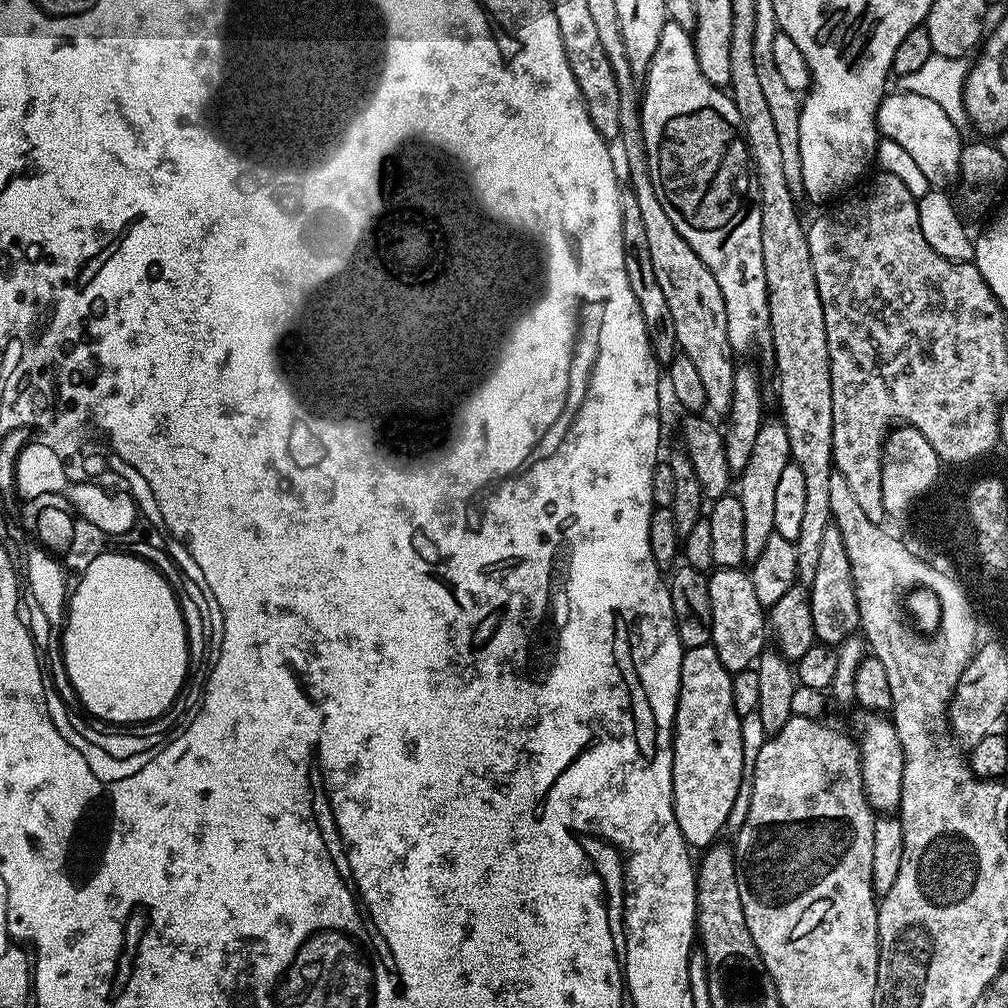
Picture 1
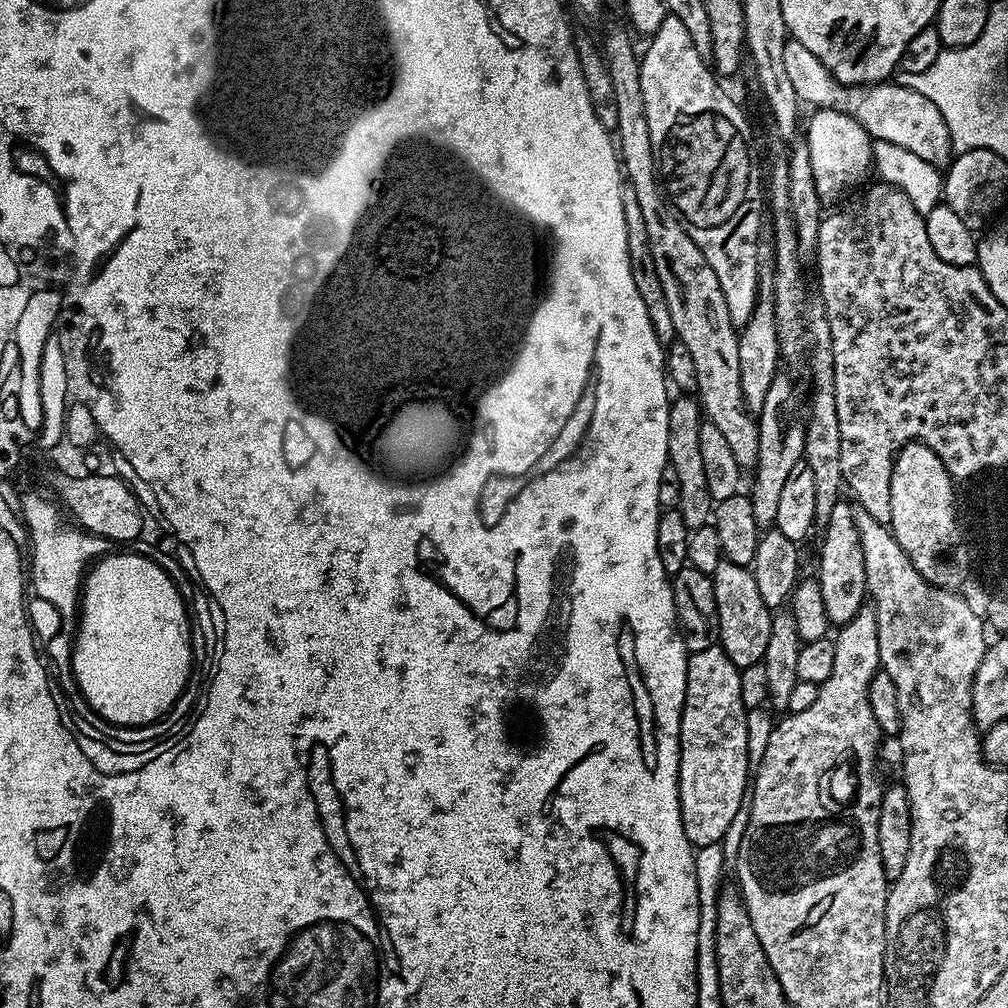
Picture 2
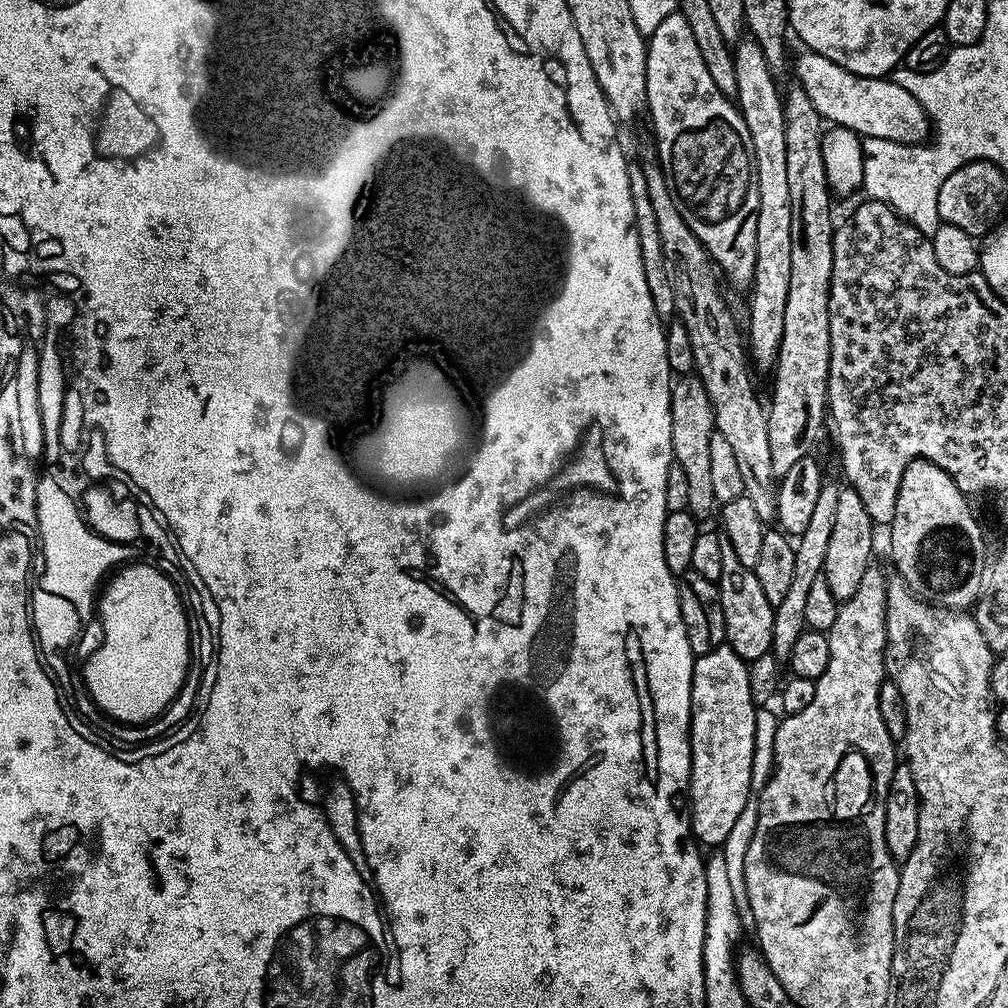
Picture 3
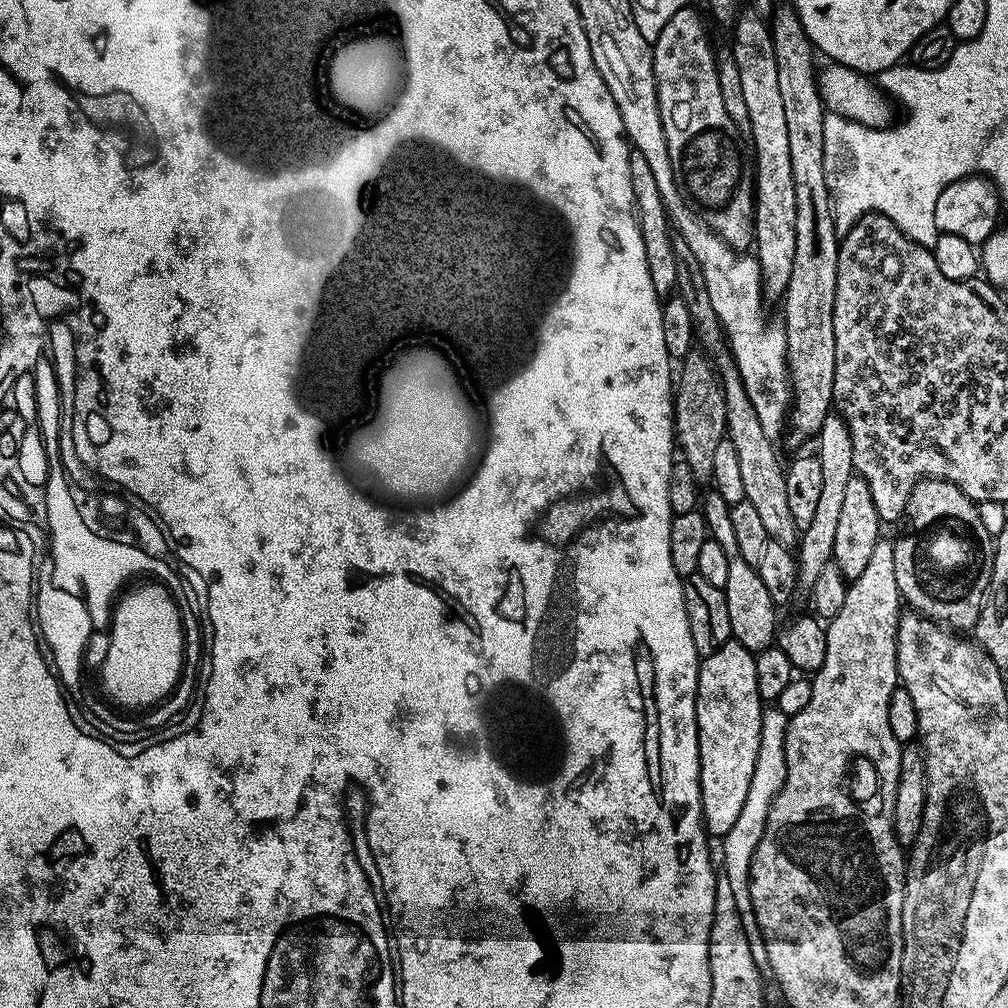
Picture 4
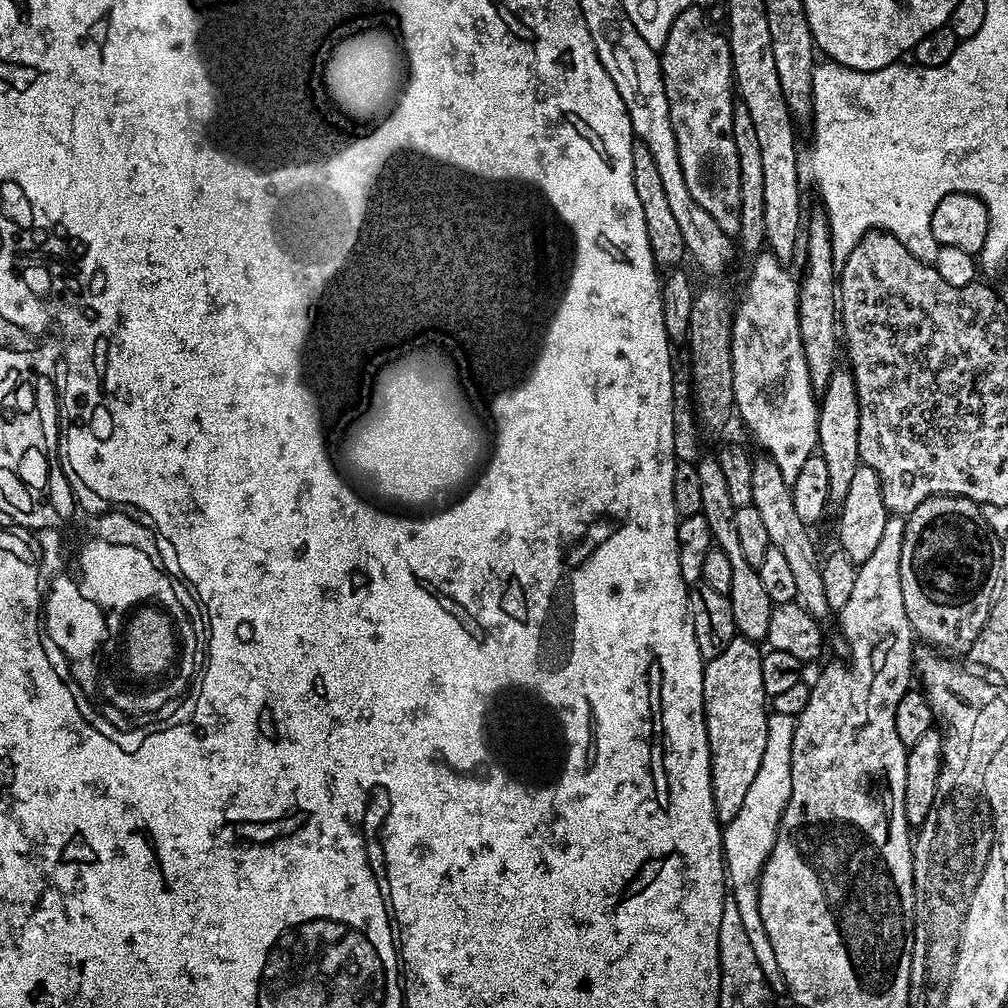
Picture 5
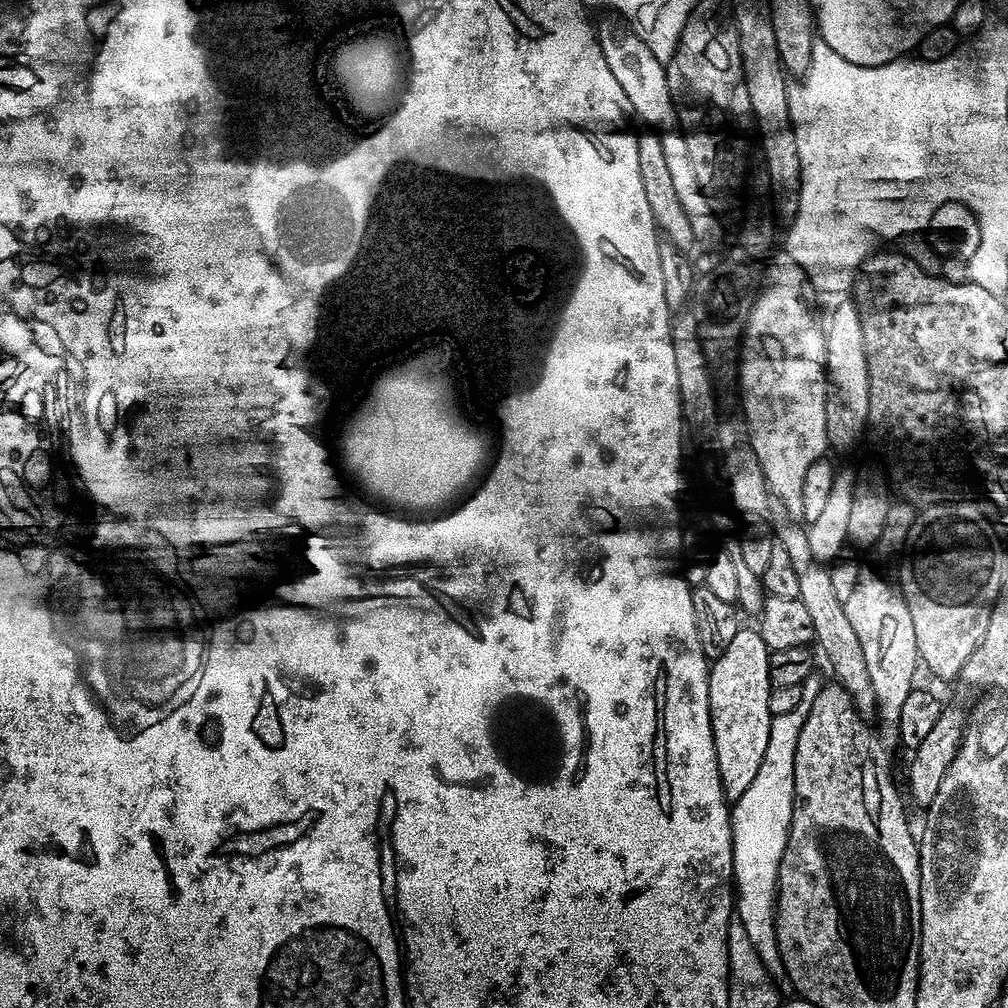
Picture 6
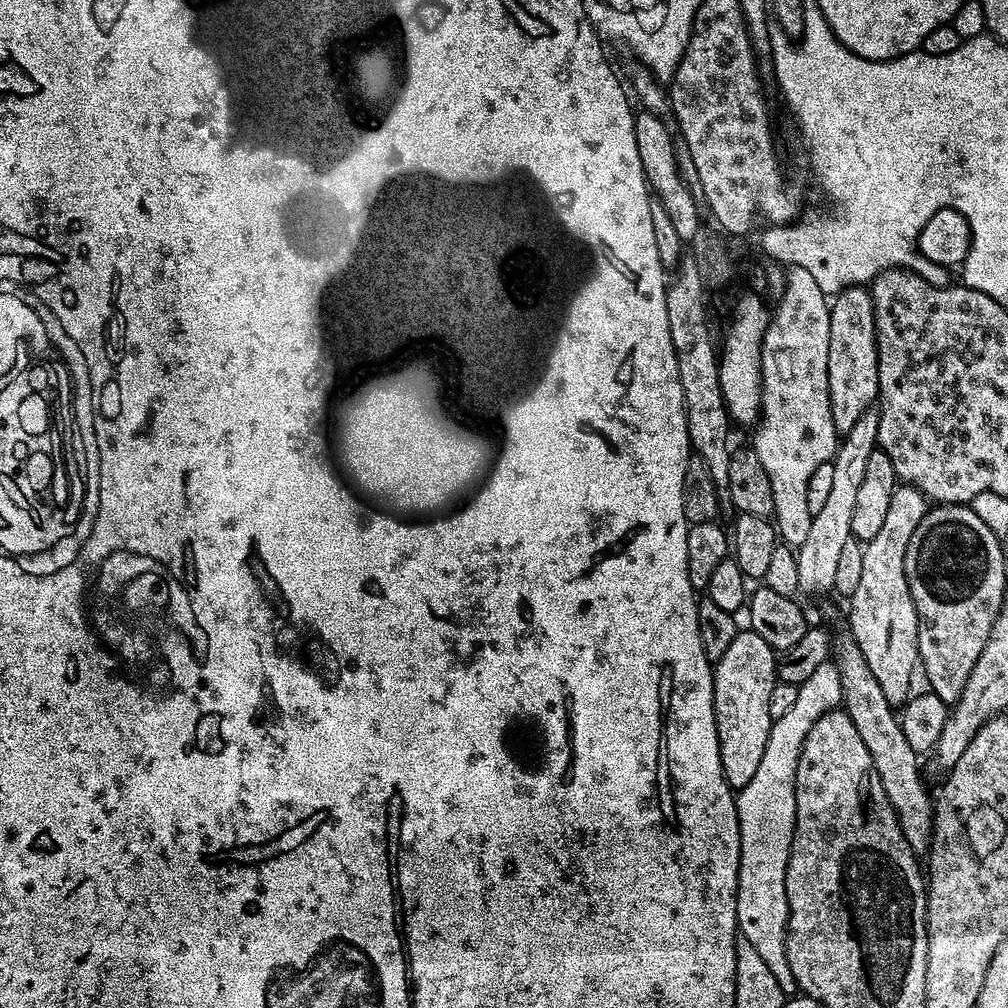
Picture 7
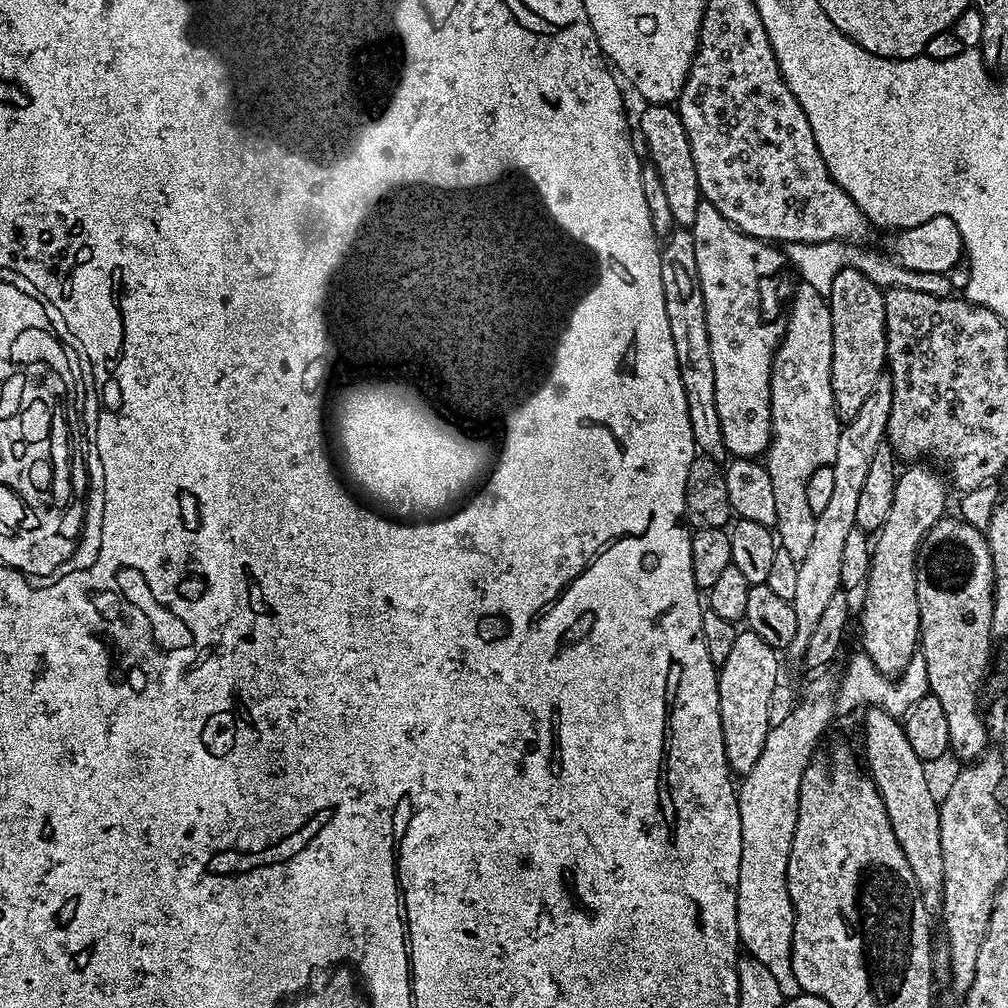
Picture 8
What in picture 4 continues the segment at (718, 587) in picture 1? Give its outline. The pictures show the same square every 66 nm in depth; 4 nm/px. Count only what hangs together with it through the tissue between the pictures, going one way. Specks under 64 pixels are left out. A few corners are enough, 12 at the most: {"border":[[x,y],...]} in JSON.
{"border":[[702,496],[711,539],[730,562],[724,597],[732,639],[773,647],[778,605],[738,554],[732,505]]}

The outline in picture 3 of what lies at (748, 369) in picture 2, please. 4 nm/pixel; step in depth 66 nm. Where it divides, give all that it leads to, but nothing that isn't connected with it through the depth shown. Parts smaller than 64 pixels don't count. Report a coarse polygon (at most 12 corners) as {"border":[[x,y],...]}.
{"border":[[756,40],[731,51],[758,238],[746,348],[775,365],[790,294],[784,101]]}

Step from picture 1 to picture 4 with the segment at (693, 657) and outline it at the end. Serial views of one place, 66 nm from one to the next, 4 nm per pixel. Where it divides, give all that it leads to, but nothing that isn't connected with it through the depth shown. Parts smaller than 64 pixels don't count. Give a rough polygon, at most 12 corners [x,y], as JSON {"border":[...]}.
{"border":[[730,639],[696,687],[700,801],[730,834],[754,778],[765,705]]}

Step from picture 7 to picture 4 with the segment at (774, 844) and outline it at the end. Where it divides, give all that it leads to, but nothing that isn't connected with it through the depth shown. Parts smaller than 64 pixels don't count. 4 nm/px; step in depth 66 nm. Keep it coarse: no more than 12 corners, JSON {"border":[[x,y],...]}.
{"border":[[762,714],[746,802],[722,837],[724,868],[761,976],[772,976],[750,862],[786,778],[790,717]]}

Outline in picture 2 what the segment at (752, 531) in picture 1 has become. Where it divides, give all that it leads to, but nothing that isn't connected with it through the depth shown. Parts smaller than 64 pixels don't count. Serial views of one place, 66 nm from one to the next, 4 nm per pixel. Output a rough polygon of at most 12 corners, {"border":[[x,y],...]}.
{"border":[[777,374],[758,413],[754,522],[775,525],[786,478],[804,459],[806,408]]}

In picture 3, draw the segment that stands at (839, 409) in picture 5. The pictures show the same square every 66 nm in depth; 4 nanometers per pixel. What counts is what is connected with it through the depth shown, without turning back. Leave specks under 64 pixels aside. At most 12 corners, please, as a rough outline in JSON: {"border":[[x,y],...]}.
{"border":[[826,482],[795,541],[794,578],[774,606],[771,653],[787,661],[822,575],[841,485]]}

